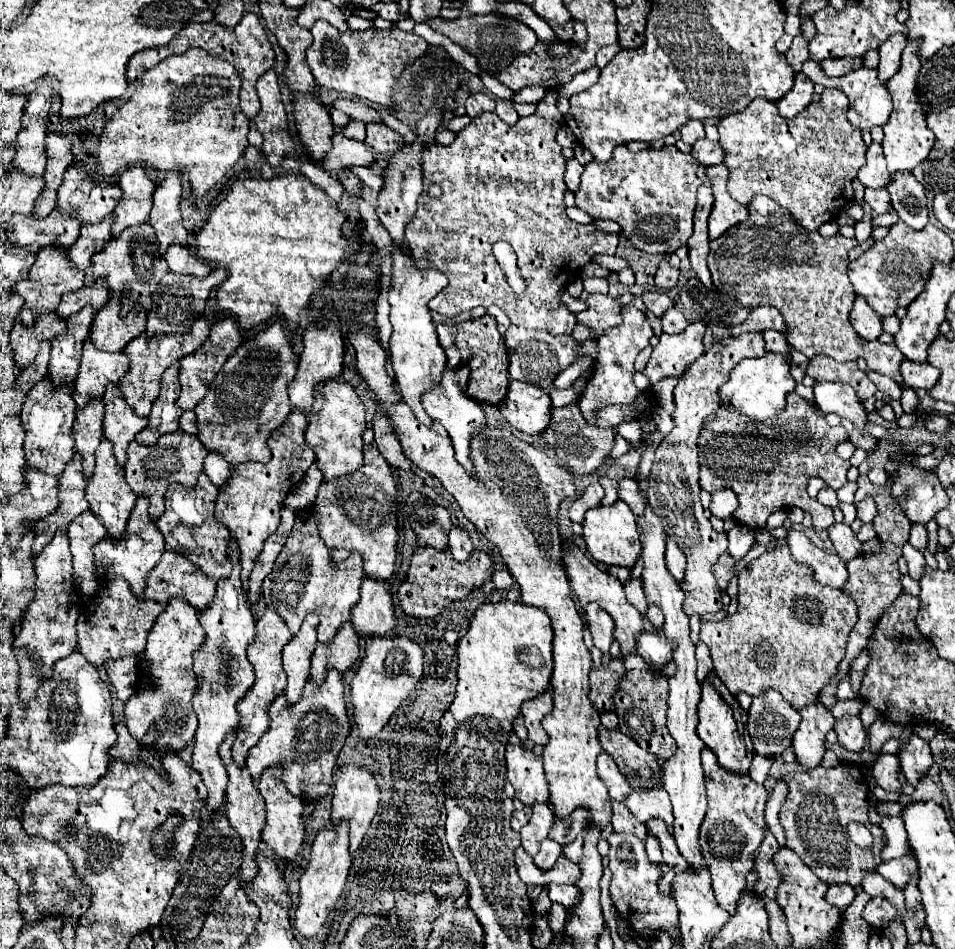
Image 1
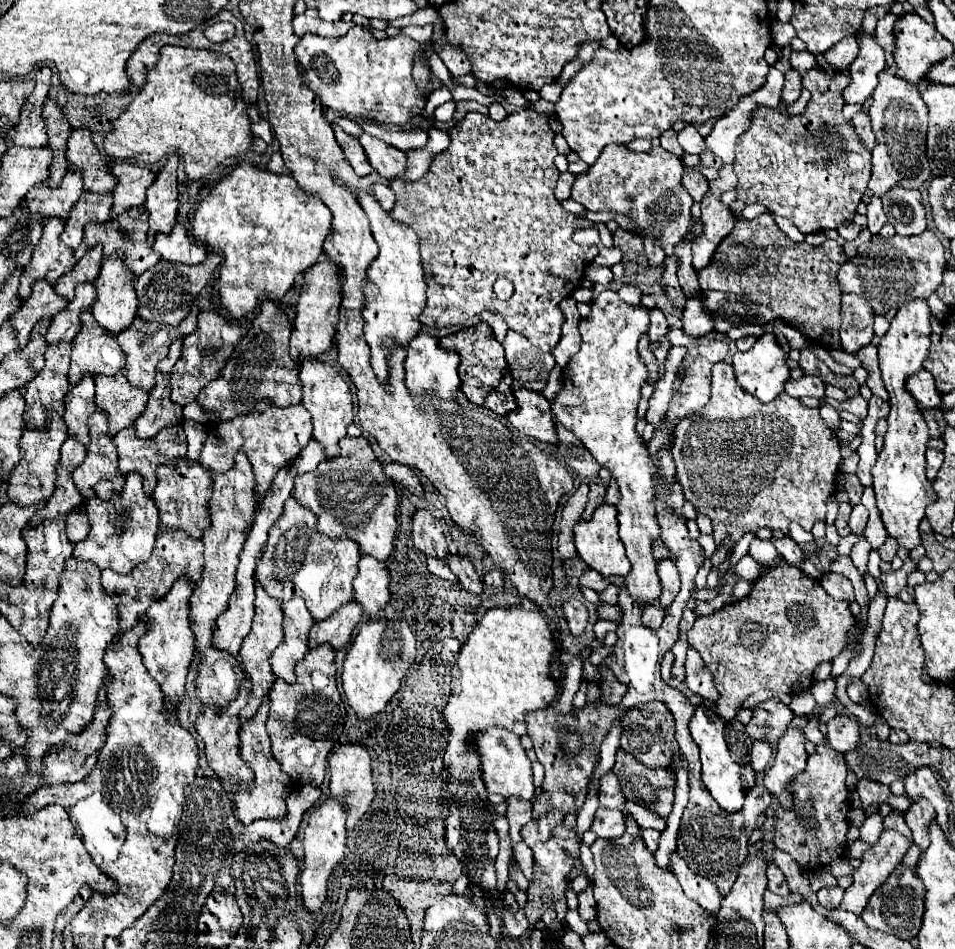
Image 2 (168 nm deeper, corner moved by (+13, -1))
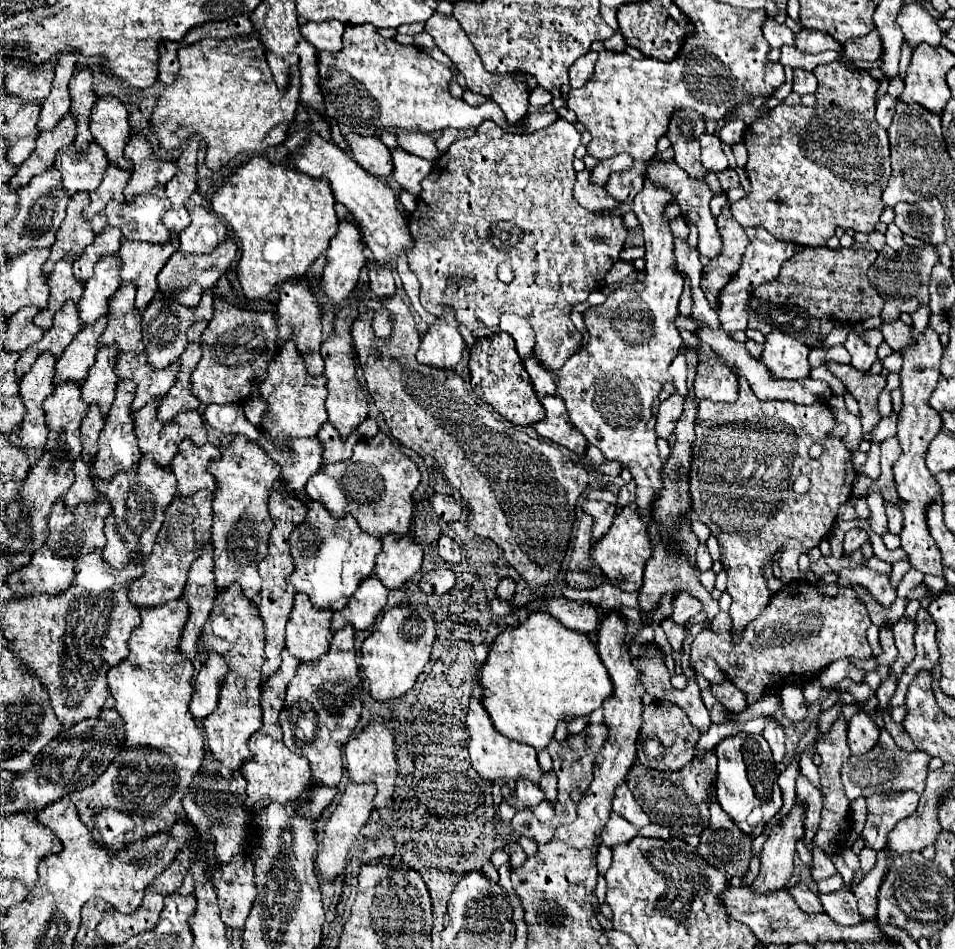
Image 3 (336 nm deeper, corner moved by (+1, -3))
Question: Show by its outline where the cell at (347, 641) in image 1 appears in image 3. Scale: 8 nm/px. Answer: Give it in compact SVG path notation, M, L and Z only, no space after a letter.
M371 575L367 581L363 581L359 591L355 591L347 607L333 615L331 633L339 631L345 625L353 625L355 631L363 631L373 625L373 621L387 603L387 595L387 589L379 583L379 579Z

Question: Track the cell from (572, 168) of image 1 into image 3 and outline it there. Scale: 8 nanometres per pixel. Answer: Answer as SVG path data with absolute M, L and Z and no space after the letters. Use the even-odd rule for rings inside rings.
M587 169L577 173L573 197L577 199L577 203L581 207L585 207L589 211L601 211L601 209L611 209L611 207L619 205L619 201L615 201L611 195L605 195L605 191L595 191L595 187L591 187ZM605 199L607 199L607 205L605 205Z

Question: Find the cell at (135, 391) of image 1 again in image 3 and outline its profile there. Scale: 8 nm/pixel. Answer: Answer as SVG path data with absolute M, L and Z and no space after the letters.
M155 297L145 311L145 319L141 321L143 327L143 343L147 363L153 369L167 369L187 347L187 329L197 321L195 309L179 307L179 303L163 303L163 299Z

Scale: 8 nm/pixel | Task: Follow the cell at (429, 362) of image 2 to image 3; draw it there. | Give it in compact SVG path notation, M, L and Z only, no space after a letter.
M445 311L443 317L425 333L417 351L417 361L437 369L455 369L467 351L467 343L457 331L453 311Z

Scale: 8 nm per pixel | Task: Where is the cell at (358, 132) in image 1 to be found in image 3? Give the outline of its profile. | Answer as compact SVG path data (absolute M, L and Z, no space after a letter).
M399 133L397 143L407 153L413 153L427 161L435 161L441 155L435 147L435 139L429 133Z

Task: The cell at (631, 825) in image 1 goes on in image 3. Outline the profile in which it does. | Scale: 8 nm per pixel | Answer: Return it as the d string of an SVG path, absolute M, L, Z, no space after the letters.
M611 813L607 825L603 827L601 841L607 847L613 847L613 845L621 845L621 843L631 841L633 837L637 837L637 829L631 827L631 823L627 823L627 819L623 819L619 813Z

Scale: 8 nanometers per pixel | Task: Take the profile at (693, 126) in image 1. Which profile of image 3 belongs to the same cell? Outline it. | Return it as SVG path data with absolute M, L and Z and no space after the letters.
M703 133L699 137L701 141L701 163L705 169L709 171L723 171L729 167L727 163L727 157L723 153L723 147L721 147L721 141L717 135L713 133Z

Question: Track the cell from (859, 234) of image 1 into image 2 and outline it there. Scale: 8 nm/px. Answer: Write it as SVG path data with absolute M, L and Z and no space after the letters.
M893 65L886 67L879 73L879 85L873 93L873 103L869 107L869 115L871 115L871 125L873 131L877 135L877 145L873 147L873 171L871 171L871 179L869 179L869 191L875 197L883 197L891 187L895 185L905 185L905 189L919 189L923 187L923 183L929 179L931 169L925 161L925 151L927 151L927 105L921 99L921 93L915 85L895 77L897 67Z

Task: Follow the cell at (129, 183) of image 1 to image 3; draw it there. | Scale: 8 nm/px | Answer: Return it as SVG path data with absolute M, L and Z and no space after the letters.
M133 135L125 147L125 157L131 161L133 171L131 179L125 187L125 199L131 203L137 195L151 193L155 187L169 183L169 179L177 173L175 161L157 159L151 153L151 145L143 139Z

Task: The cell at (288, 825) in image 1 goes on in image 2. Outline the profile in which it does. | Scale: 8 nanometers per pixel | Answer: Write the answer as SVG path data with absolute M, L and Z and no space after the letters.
M265 695L257 713L241 727L241 757L255 771L255 779L253 779L255 787L239 789L235 793L235 811L237 811L237 819L243 825L249 825L249 823L253 823L257 819L265 819L265 817L277 819L277 817L283 817L287 813L285 799L291 793L291 777L287 777L287 773L283 773L281 765L275 761L275 757L271 753L269 735L267 735L267 729L265 729L267 713L269 713L269 701L267 701L267 695Z

